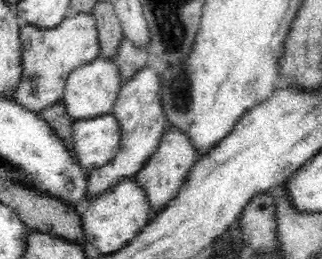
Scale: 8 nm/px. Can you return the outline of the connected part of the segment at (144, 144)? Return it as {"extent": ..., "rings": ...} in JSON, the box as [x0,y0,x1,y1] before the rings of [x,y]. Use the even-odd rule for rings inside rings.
{"extent":[87,66,168,202],"rings":[[[150,66],[142,67],[131,79],[120,85],[120,92],[112,107],[112,114],[119,120],[121,147],[108,165],[87,174],[87,202],[106,194],[119,183],[123,183],[125,179],[136,179],[139,171],[147,165],[147,160],[155,154],[159,140],[168,127],[159,93],[159,70]]]}

